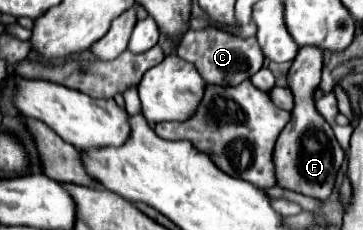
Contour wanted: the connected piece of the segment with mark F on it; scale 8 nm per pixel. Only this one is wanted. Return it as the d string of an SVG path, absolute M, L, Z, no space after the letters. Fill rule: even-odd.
M316 46L300 48L288 72L288 86L294 94L292 118L278 136L274 148L274 164L278 186L324 200L332 192L334 178L344 160L344 150L340 148L330 124L316 110L314 92L320 84L320 74L322 74L322 50Z

